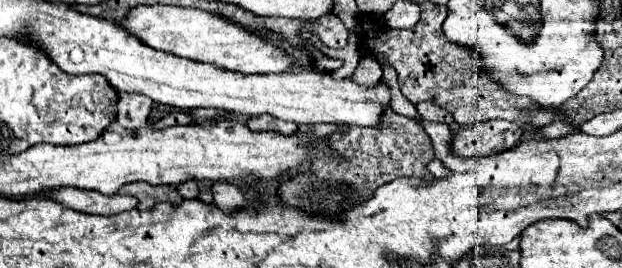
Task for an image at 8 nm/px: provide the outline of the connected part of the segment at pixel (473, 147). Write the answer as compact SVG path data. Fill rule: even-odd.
M486 121L452 133L450 149L456 157L486 157L510 149L520 137L522 127L514 121Z

